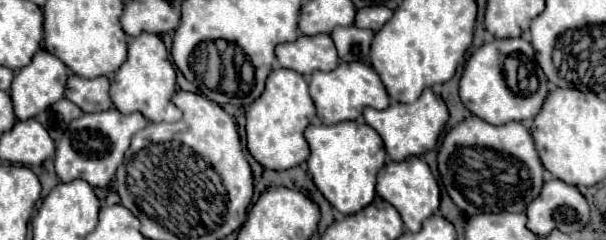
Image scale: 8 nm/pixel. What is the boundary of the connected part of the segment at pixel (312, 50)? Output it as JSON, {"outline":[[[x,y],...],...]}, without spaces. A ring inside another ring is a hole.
{"outline":[[[329,34],[299,36],[293,42],[285,42],[275,50],[277,60],[283,68],[291,68],[303,76],[313,70],[335,70],[337,68],[337,48]]]}

